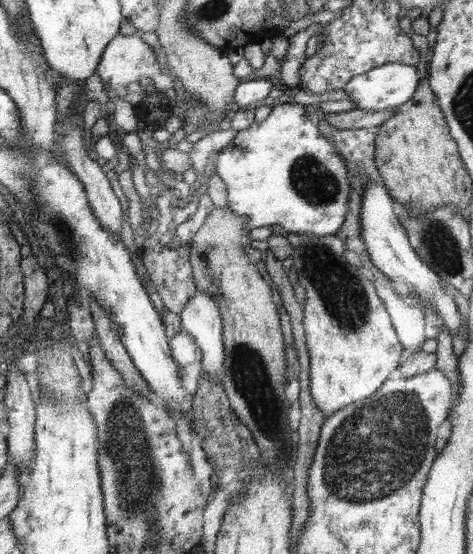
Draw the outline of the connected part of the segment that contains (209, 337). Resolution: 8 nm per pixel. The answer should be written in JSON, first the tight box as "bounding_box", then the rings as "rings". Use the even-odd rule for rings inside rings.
{"bounding_box":[179,291,225,380],"rings":[[[198,291],[179,316],[181,327],[196,340],[201,349],[202,373],[208,374],[212,380],[218,379],[216,375],[225,368],[225,347],[223,319],[216,302],[203,291]]]}

